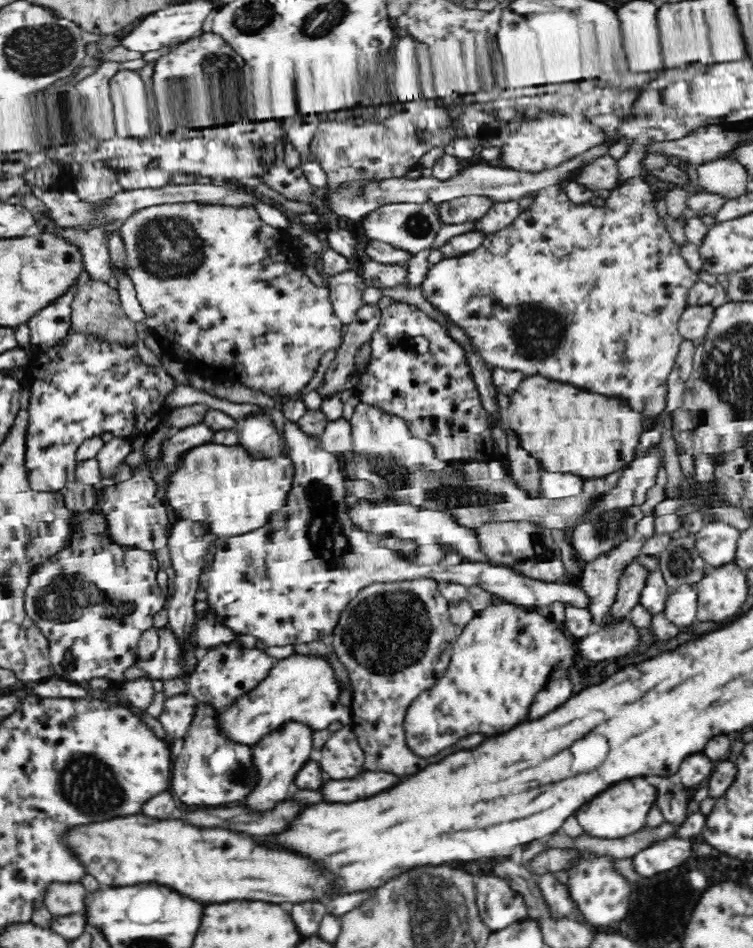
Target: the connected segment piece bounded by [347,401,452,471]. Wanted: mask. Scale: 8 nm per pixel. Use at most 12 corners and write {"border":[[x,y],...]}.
{"border":[[364,401],[347,420],[353,450],[432,471],[452,467],[406,423]]}

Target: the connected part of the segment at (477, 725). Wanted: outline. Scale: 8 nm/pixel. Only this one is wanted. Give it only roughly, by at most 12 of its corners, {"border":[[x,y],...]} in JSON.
{"border":[[494,596],[408,707],[428,758],[510,730],[556,670],[584,680],[545,610]]}

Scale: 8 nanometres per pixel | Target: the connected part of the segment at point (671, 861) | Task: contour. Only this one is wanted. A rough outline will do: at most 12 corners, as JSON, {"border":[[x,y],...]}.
{"border":[[662,839],[632,856],[640,878],[688,861],[688,839]]}

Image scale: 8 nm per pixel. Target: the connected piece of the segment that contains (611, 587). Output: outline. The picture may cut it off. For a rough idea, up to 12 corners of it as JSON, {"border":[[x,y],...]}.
{"border":[[654,516],[636,534],[586,564],[580,587],[592,624],[602,625],[616,602],[624,569],[652,535]]}

